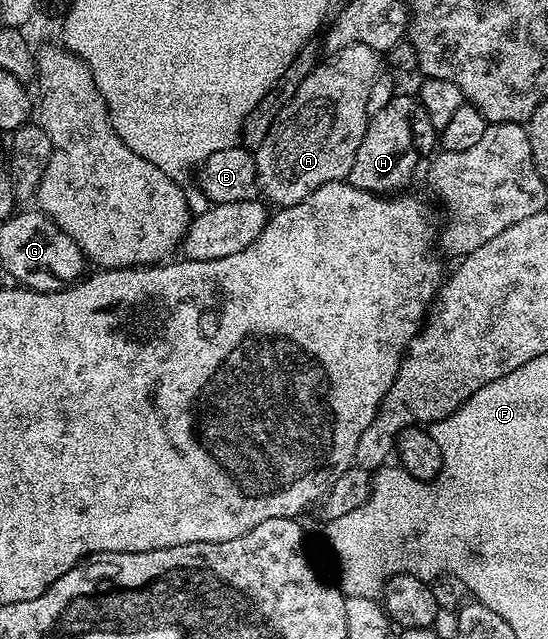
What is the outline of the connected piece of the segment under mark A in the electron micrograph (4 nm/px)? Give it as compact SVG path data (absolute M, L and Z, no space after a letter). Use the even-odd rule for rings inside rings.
M349 44L329 59L327 64L326 61L319 63L318 67L310 71L308 78L304 78L300 90L296 90L294 97L282 107L264 142L253 153L258 192L271 205L274 203L274 206L287 208L296 202L304 202L304 198L308 198L312 190L320 190L320 186L325 184L345 181L352 170L352 162L356 162L356 150L360 150L360 142L366 133L368 113L371 111L370 91L378 76L380 56L366 44Z

